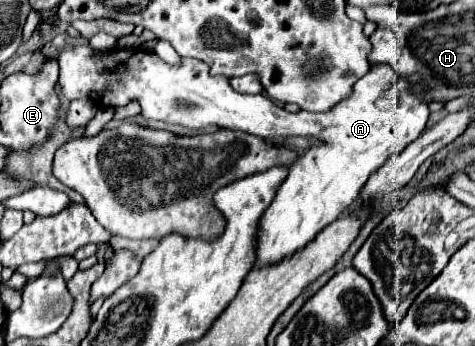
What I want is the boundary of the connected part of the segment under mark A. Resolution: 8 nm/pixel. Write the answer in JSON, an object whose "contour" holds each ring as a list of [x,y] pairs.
{"contour":[[[76,43],[72,47],[66,47],[58,57],[60,63],[60,79],[58,85],[62,89],[62,95],[70,99],[80,99],[88,97],[100,107],[120,107],[126,105],[132,99],[138,99],[142,107],[142,115],[148,119],[160,119],[166,123],[180,123],[184,127],[194,127],[202,129],[208,125],[216,127],[226,127],[226,129],[236,129],[236,131],[246,131],[256,137],[296,137],[296,135],[314,135],[318,137],[324,147],[314,147],[308,153],[298,159],[296,169],[288,171],[286,181],[276,191],[274,201],[270,207],[262,213],[258,221],[258,233],[256,233],[256,261],[252,269],[282,263],[282,259],[288,259],[294,255],[294,251],[306,247],[326,225],[330,225],[338,215],[342,215],[344,209],[348,209],[354,199],[358,197],[358,191],[364,187],[368,177],[380,169],[386,159],[394,153],[402,153],[426,127],[428,121],[428,103],[422,101],[420,95],[414,95],[410,89],[410,77],[402,79],[396,73],[392,73],[390,67],[380,65],[372,67],[368,75],[356,81],[354,93],[350,99],[338,103],[334,109],[324,111],[324,113],[310,113],[310,111],[298,111],[298,113],[288,113],[286,109],[278,107],[272,99],[266,95],[242,95],[234,91],[228,83],[226,77],[210,75],[208,65],[198,61],[198,59],[184,59],[180,65],[170,67],[164,61],[160,61],[152,51],[142,51],[142,49],[116,49],[106,53],[102,59],[94,59],[94,49],[88,43]]]}

